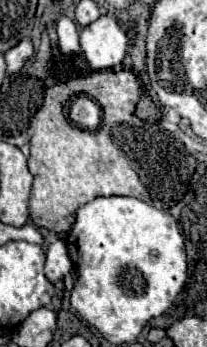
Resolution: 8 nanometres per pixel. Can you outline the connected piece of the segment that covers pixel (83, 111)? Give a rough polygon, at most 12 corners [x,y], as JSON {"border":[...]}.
{"border":[[87,95],[67,105],[69,121],[87,131],[101,125],[101,107]]}

